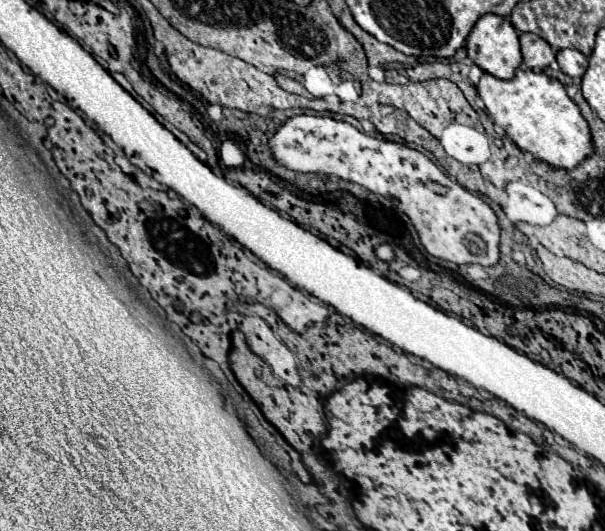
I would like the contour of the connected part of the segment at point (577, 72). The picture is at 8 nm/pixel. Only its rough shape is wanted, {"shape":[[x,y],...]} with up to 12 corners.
{"shape":[[560,49],[560,71],[580,79],[588,69],[588,57],[578,49]]}

